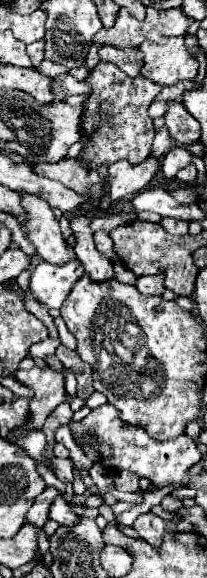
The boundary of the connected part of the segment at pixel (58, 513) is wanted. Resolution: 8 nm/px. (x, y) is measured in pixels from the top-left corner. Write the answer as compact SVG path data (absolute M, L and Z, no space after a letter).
M58 496L50 506L50 518L56 520L58 524L72 526L78 520L78 514L72 510L72 506L66 502L64 496Z

